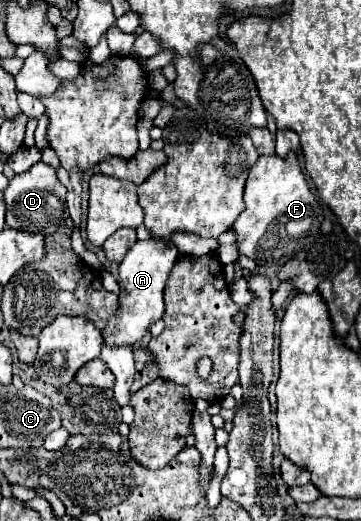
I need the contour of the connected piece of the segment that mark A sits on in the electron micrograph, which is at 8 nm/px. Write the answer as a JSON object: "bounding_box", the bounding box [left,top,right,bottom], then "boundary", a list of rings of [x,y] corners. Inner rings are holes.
{"bounding_box":[101,239,179,345],"boundary":[[[147,239],[137,241],[125,255],[125,259],[119,265],[119,309],[109,319],[107,327],[101,331],[107,345],[133,345],[141,341],[141,337],[147,333],[151,323],[155,319],[161,319],[165,307],[163,307],[163,289],[169,279],[169,273],[173,265],[179,259],[179,249],[167,241],[161,239]]]}

